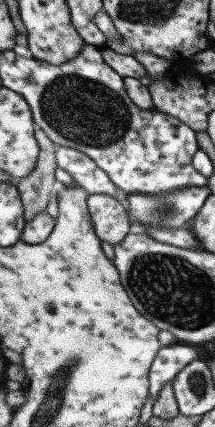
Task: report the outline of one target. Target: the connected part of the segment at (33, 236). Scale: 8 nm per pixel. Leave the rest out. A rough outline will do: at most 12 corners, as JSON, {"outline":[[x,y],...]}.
{"outline":[[49,195],[45,210],[24,221],[20,240],[43,242],[58,215],[57,195]]}

